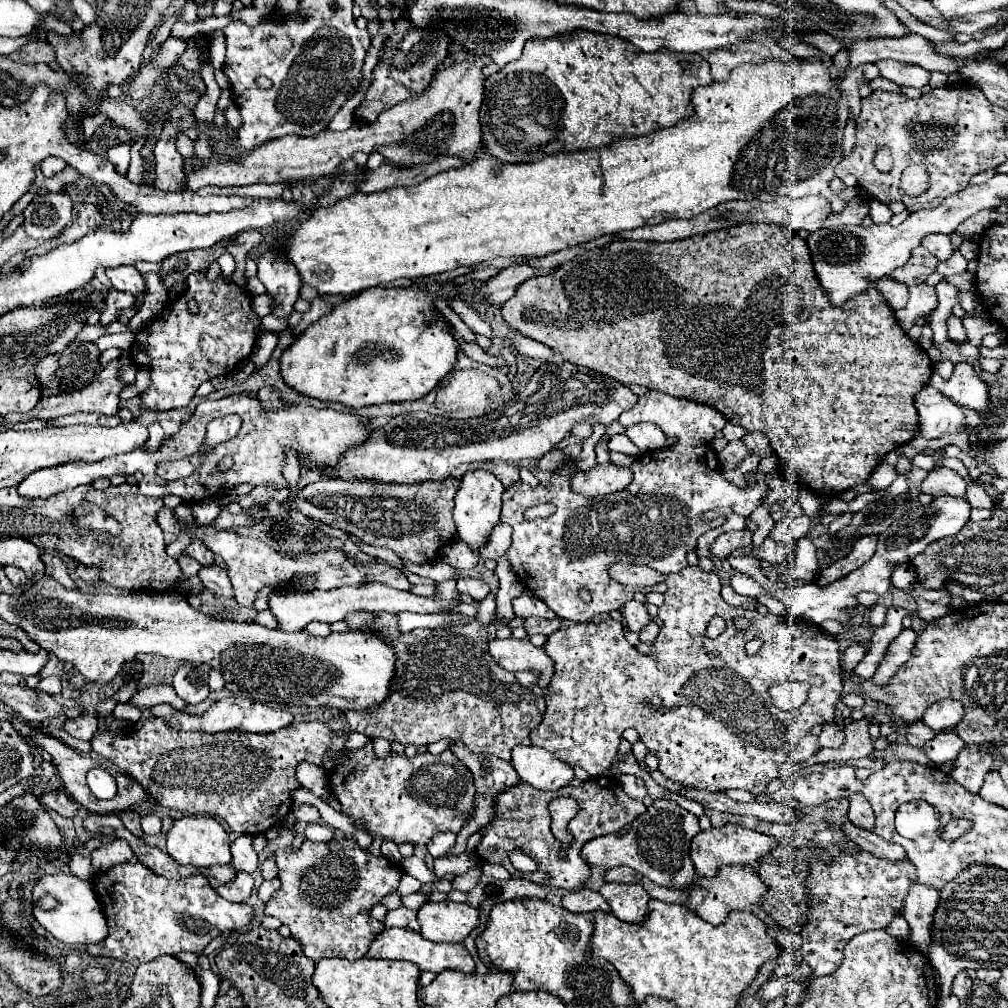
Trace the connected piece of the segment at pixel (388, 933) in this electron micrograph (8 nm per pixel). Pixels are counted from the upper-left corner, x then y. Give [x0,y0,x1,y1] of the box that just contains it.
[366,929,474,973]

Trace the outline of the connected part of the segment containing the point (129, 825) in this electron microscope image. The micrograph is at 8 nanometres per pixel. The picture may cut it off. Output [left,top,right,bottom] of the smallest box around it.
[118,811,144,837]

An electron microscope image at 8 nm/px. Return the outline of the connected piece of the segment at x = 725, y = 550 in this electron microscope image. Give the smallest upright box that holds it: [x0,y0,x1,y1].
[710,529,752,559]

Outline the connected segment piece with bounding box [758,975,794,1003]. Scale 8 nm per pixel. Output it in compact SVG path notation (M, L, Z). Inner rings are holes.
M786 975L786 977L774 977L774 979L770 979L770 981L766 981L760 989L758 989L758 997L764 1001L764 1003L770 1003L770 1001L774 1001L774 999L778 999L778 997L784 997L786 993L788 993L788 987L790 987L790 983L792 983L794 979L790 977L790 975Z

